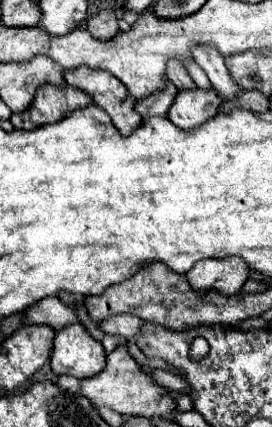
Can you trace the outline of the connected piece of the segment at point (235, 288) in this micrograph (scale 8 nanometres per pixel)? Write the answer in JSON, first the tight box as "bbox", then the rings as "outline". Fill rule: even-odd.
{"bbox":[186,256,250,294],"outline":[[[238,256],[228,258],[208,258],[200,260],[192,266],[192,270],[186,274],[192,282],[194,290],[218,290],[222,294],[238,294],[242,284],[250,276],[250,268],[244,260]]]}

